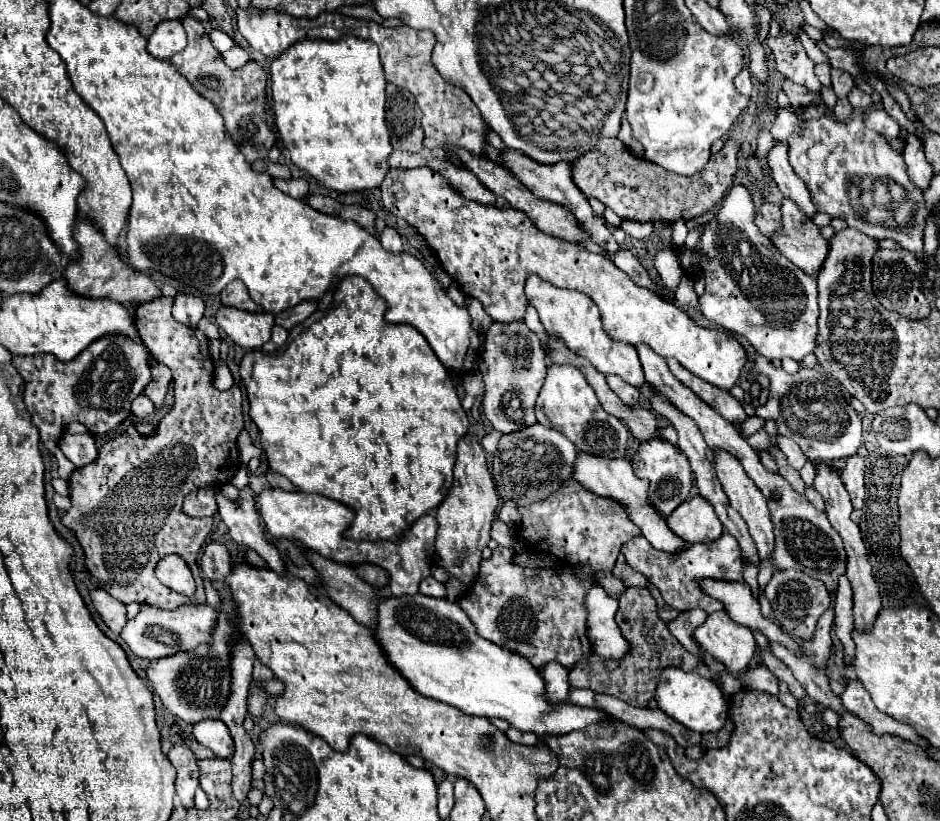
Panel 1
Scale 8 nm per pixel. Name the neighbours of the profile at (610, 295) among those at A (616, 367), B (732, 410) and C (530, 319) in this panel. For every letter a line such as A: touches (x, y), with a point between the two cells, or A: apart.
A: touches (585, 295)
B: touches (697, 375)
C: touches (525, 311)

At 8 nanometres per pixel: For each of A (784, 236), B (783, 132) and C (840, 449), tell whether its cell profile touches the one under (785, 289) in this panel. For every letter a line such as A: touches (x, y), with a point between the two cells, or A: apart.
A: touches (791, 261)
B: apart
C: touches (763, 357)

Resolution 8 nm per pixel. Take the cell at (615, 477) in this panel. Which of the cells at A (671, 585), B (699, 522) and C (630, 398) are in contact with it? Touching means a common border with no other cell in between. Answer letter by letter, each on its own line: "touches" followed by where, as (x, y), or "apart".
A: touches (660, 549)
B: touches (673, 531)
C: apart

